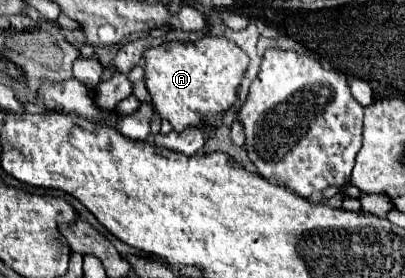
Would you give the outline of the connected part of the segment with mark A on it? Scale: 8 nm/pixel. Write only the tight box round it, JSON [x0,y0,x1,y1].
[143,37,249,131]

